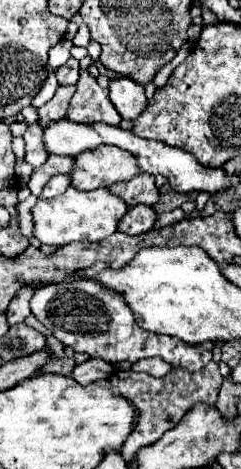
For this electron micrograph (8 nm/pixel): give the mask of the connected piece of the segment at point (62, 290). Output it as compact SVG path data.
M91 279L43 285L35 289L35 295L31 299L31 313L63 345L73 347L79 353L89 353L91 357L99 357L111 365L121 361L135 363L143 357L161 357L169 365L193 373L203 369L211 361L211 351L207 349L193 347L179 341L177 337L165 337L135 325L135 317L127 307L127 303L123 301L123 297L103 289L99 283Z

